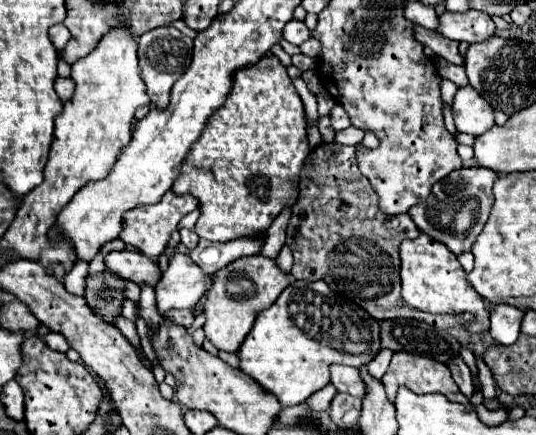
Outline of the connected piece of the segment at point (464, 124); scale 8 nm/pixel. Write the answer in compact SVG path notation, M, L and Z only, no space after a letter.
M460 87L454 95L452 103L452 113L454 113L454 123L460 133L468 135L482 135L494 125L494 113L484 99L472 91L472 87Z

